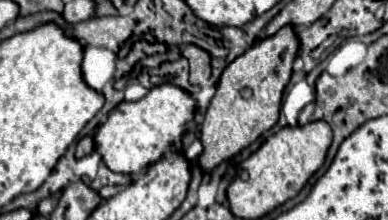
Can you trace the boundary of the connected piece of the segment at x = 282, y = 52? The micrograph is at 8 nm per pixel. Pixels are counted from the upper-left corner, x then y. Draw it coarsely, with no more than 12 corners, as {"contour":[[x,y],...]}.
{"contour":[[292,25],[222,73],[202,121],[214,171],[278,121],[300,41]]}

